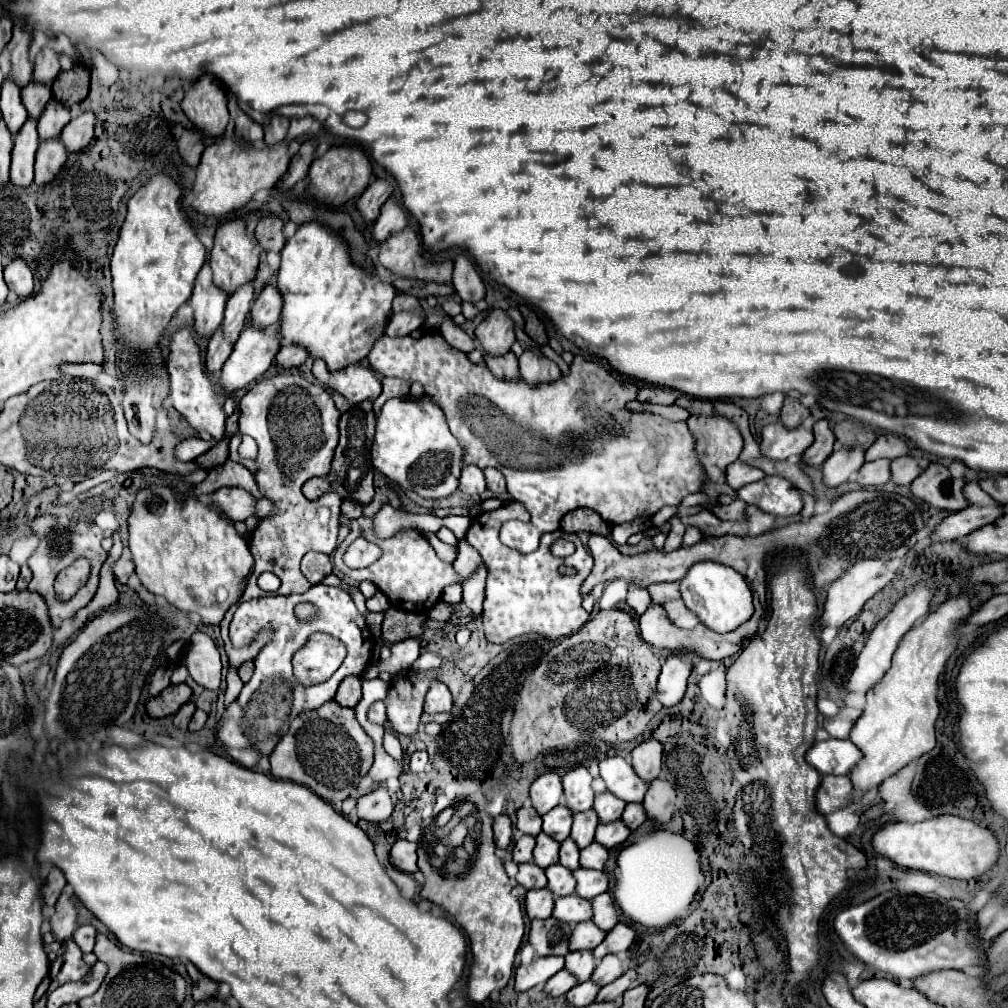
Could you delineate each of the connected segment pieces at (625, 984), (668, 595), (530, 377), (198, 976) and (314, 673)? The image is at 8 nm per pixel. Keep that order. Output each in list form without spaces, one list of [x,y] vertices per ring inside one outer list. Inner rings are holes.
[[[628,969],[622,977],[612,981],[610,985],[602,987],[598,997],[596,997],[596,1001],[618,1001],[632,985],[636,985],[636,971]]]
[[[656,583],[656,585],[650,585],[648,591],[650,591],[654,603],[664,603],[664,601],[668,601],[668,599],[680,597],[680,593],[678,593],[678,583]]]
[[[524,351],[520,357],[520,377],[526,383],[548,383],[558,379],[562,373],[558,369],[558,365],[548,359],[548,357],[538,357],[532,351]]]
[[[184,961],[186,969],[188,969],[188,975],[192,979],[192,995],[194,995],[194,1001],[204,1001],[208,997],[214,997],[216,991],[218,991],[218,983],[212,981],[210,977],[202,975],[190,961]]]
[[[314,633],[292,659],[294,675],[304,687],[318,685],[338,669],[344,657],[346,649],[342,641],[328,637],[328,633]]]

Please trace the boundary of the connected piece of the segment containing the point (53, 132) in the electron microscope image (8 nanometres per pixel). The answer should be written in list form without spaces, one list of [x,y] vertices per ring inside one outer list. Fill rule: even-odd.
[[[48,101],[44,113],[38,119],[38,135],[40,141],[56,137],[62,133],[62,127],[70,121],[70,109],[64,109],[64,105],[60,105],[60,101]]]

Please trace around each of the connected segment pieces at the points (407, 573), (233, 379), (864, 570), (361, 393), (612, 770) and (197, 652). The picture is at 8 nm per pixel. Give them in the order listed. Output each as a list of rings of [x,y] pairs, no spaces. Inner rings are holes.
[[[340,515],[340,523],[344,527],[350,529],[348,537],[342,541],[342,545],[336,549],[334,553],[334,565],[338,567],[338,571],[342,571],[342,575],[350,581],[350,583],[360,583],[364,579],[372,581],[376,587],[380,587],[382,593],[386,593],[386,597],[390,599],[392,607],[396,609],[402,609],[402,611],[414,611],[414,613],[428,613],[436,603],[438,599],[442,597],[442,591],[444,587],[452,585],[452,583],[462,583],[460,575],[454,571],[452,563],[448,561],[442,561],[434,547],[428,543],[428,539],[418,531],[418,529],[400,529],[396,535],[388,537],[388,539],[380,539],[376,537],[376,531],[374,531],[374,523],[370,517],[360,517],[360,519],[348,519],[346,515]],[[360,527],[362,527],[362,535],[376,543],[378,547],[382,547],[382,557],[372,563],[370,567],[366,569],[350,569],[346,567],[344,563],[344,553],[346,549],[350,547],[350,543],[354,539],[360,537]]]
[[[280,323],[268,329],[256,329],[248,325],[234,345],[232,355],[222,367],[220,383],[226,391],[236,391],[252,381],[258,381],[262,373],[272,365],[280,351]]]
[[[860,559],[856,563],[852,563],[844,575],[840,575],[840,579],[836,579],[830,587],[828,587],[828,597],[824,603],[824,613],[822,613],[822,625],[834,625],[834,627],[842,627],[848,619],[852,619],[854,615],[858,615],[864,607],[864,603],[868,599],[872,599],[880,589],[884,589],[892,579],[896,577],[896,571],[890,567],[888,561],[880,561],[880,559]]]
[[[314,359],[312,367],[314,377],[342,393],[350,403],[360,403],[364,399],[376,399],[382,391],[382,385],[374,371],[364,363],[352,363],[342,371],[328,371],[324,359]]]
[[[620,755],[600,761],[600,777],[606,781],[610,793],[628,803],[642,803],[648,789],[648,783],[642,781],[632,765]]]
[[[198,631],[190,637],[186,667],[190,671],[190,677],[204,689],[220,687],[220,671],[222,671],[220,653],[206,633]]]

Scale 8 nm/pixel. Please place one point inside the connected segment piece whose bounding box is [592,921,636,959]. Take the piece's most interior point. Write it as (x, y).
(622, 936)

